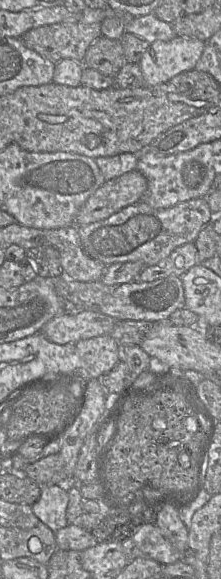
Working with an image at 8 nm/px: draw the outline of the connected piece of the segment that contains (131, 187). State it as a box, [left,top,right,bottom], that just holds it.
[75,170,147,226]

